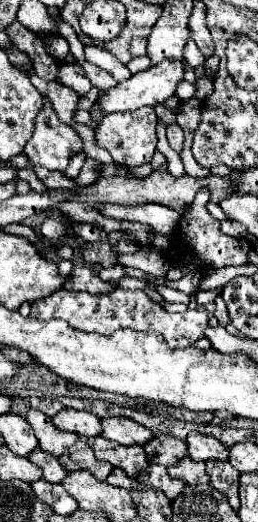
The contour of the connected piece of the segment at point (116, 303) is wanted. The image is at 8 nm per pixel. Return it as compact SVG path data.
M116 288L110 294L94 296L90 292L74 292L74 290L58 290L48 298L32 302L30 318L36 320L64 320L72 328L82 332L94 332L108 336L118 328L130 328L140 332L158 332L164 336L170 348L186 348L204 336L208 326L208 312L206 310L186 310L182 314L168 314L158 302L152 302L142 290L122 290Z

